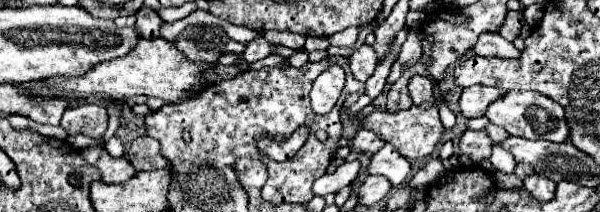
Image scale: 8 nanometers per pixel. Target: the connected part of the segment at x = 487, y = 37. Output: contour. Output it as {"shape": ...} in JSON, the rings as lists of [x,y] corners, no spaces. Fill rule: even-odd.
{"shape":[[[481,33],[473,51],[475,51],[475,55],[503,57],[503,59],[517,59],[521,53],[519,49],[515,49],[515,45],[511,41],[503,39],[499,33]]]}

